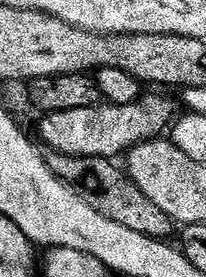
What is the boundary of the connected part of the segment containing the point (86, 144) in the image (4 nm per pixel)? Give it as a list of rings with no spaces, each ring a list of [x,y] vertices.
[[[145,93],[140,101],[134,104],[110,106],[97,104],[84,108],[71,108],[70,111],[45,113],[40,119],[40,138],[49,147],[49,151],[65,154],[71,158],[106,158],[116,160],[127,155],[138,144],[159,139],[160,134],[173,125],[178,111],[172,107],[168,98],[163,98],[163,93]]]

